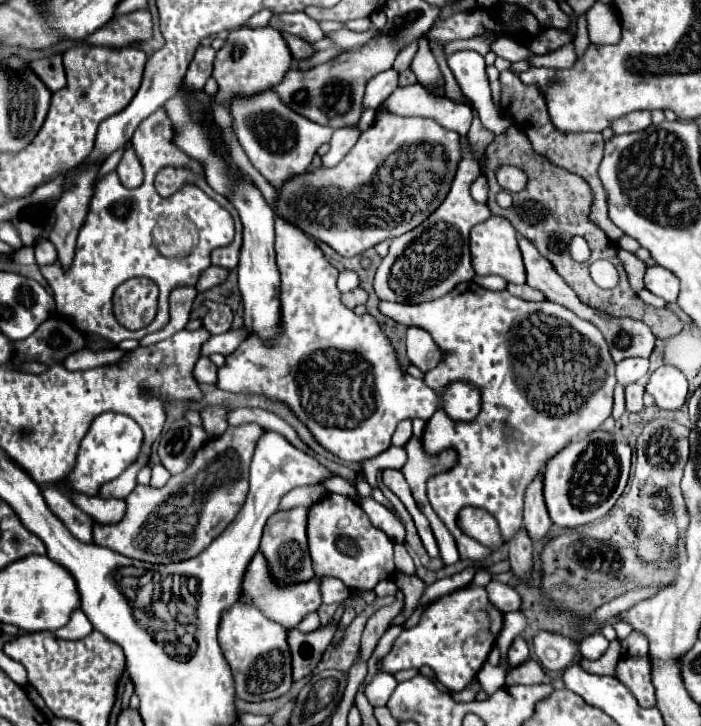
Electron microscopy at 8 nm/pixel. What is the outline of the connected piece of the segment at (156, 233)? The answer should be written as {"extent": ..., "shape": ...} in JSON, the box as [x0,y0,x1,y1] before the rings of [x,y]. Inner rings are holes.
{"extent":[40,109,234,345],"shape":[[[158,109],[138,125],[130,145],[144,169],[142,187],[138,187],[138,191],[124,189],[116,171],[110,171],[94,187],[88,217],[78,233],[72,265],[68,269],[64,269],[60,261],[52,265],[40,265],[44,279],[54,291],[56,311],[68,317],[78,331],[100,335],[116,345],[124,339],[140,341],[144,335],[160,331],[168,321],[170,291],[182,285],[196,285],[200,271],[210,267],[212,249],[230,245],[234,239],[234,221],[230,213],[222,211],[222,207],[194,183],[182,185],[180,191],[170,197],[160,197],[156,193],[154,177],[166,165],[188,165],[190,169],[202,173],[200,163],[186,157],[176,149],[176,145],[172,145],[172,129],[164,109]],[[170,215],[174,219],[160,219],[156,225],[156,217]],[[182,217],[196,223],[198,233],[194,233],[194,227],[182,221]],[[132,277],[154,279],[159,288],[156,319],[142,331],[124,329],[112,315],[114,289]]]}

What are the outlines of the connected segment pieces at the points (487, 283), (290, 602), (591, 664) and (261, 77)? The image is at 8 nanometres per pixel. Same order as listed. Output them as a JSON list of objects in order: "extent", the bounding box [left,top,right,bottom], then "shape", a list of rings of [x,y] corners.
[{"extent":[474,275,506,291],"shape":[[[488,275],[488,277],[474,277],[474,283],[478,283],[484,289],[492,289],[492,291],[500,291],[506,289],[506,279],[498,277],[498,275]]]},{"extent":[240,551,322,629],"shape":[[[256,551],[256,555],[252,557],[244,581],[242,581],[242,591],[240,591],[240,601],[254,605],[256,609],[260,609],[270,621],[286,627],[286,629],[294,629],[306,615],[310,613],[318,613],[320,605],[322,605],[322,593],[320,593],[320,579],[314,577],[310,581],[300,581],[300,583],[278,583],[272,575],[272,569],[268,565],[268,559]]]},{"extent":[580,641,620,677],"shape":[[[612,641],[608,651],[598,661],[580,661],[580,665],[584,671],[598,673],[598,675],[608,675],[606,671],[610,671],[610,675],[616,677],[618,659],[620,659],[620,641]]]},{"extent":[212,27,294,103],"shape":[[[260,27],[260,29],[234,29],[228,33],[228,39],[224,43],[224,47],[216,53],[214,59],[214,71],[212,77],[218,83],[218,99],[222,103],[226,103],[234,93],[256,93],[256,91],[264,91],[270,89],[272,85],[276,85],[278,81],[282,81],[284,73],[290,69],[290,65],[294,63],[290,49],[286,45],[286,41],[282,39],[280,31],[270,29],[270,27]]]}]

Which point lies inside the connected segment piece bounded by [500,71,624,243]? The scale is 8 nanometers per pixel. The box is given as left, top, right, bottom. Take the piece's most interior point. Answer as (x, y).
(581, 153)

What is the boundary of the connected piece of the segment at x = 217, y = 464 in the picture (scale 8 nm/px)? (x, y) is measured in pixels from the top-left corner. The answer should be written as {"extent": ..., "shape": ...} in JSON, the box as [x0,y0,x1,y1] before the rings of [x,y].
{"extent":[94,425,260,565],"shape":[[[260,425],[228,427],[224,435],[206,441],[186,471],[170,477],[164,487],[152,489],[148,485],[136,485],[126,497],[126,513],[120,523],[94,523],[94,543],[148,563],[166,565],[196,557],[234,521],[244,505],[248,469],[260,437]]]}

